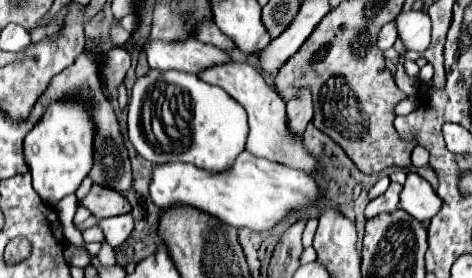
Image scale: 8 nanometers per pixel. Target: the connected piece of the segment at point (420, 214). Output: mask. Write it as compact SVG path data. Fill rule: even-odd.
M407 172L407 180L401 190L401 200L399 208L411 214L415 220L431 220L439 208L441 208L441 198L435 194L431 184L421 178L415 172Z

